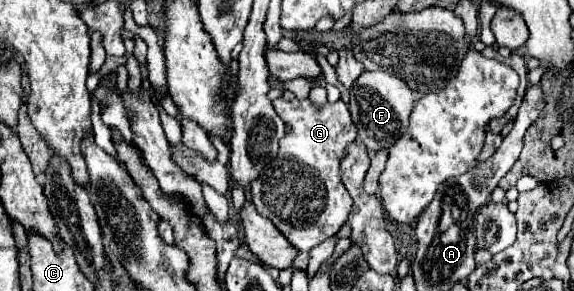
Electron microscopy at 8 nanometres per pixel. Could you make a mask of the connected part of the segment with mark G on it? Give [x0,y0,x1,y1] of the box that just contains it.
[251,99,357,251]

